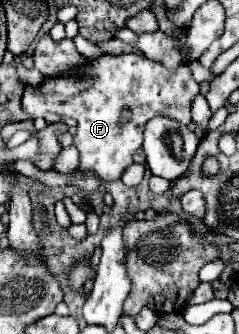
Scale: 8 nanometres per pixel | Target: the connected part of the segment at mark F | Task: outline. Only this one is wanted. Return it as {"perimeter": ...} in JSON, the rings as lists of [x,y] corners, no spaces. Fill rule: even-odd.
{"perimeter":[[[140,54],[102,56],[90,60],[94,68],[94,80],[82,80],[80,76],[66,76],[46,80],[42,88],[28,86],[22,98],[22,108],[32,116],[74,116],[78,126],[74,134],[74,146],[80,150],[80,170],[94,170],[102,182],[118,180],[126,166],[132,164],[132,154],[142,146],[142,134],[148,118],[158,114],[174,118],[176,122],[190,124],[190,104],[200,92],[196,80],[186,64],[180,64],[176,72],[170,72],[160,62],[148,60]],[[122,110],[130,110],[130,118],[122,120]]]}

